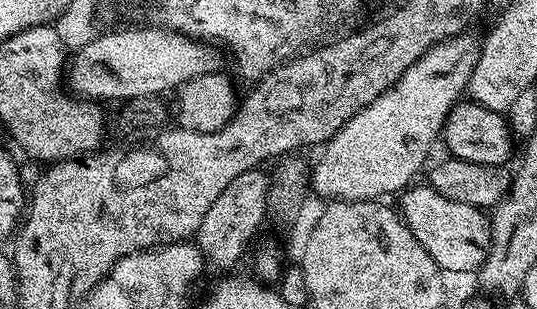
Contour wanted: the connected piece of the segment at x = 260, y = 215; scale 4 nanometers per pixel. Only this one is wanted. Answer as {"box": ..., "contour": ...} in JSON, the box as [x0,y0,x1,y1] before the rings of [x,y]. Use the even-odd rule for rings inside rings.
{"box":[195,168,270,266],"contour":[[[258,168],[243,172],[243,176],[235,176],[223,192],[219,192],[219,197],[215,204],[211,204],[211,209],[207,211],[207,216],[203,216],[203,224],[199,224],[195,235],[195,244],[201,249],[210,263],[217,266],[233,266],[241,258],[241,253],[249,246],[249,241],[257,234],[257,229],[267,218],[265,201],[269,195],[270,179],[266,171]]]}

